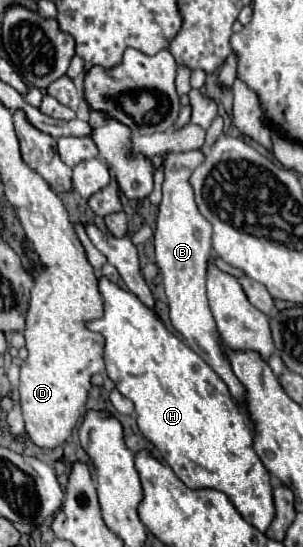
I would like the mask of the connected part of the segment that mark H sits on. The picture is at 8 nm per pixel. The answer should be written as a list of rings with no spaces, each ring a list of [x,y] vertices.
[[[97,277],[97,281],[103,297],[103,317],[87,321],[85,327],[105,337],[103,359],[107,365],[107,375],[117,385],[121,395],[133,401],[141,433],[157,447],[161,457],[187,487],[211,487],[223,491],[247,523],[259,531],[265,531],[265,527],[269,527],[273,521],[273,489],[269,485],[269,471],[263,467],[253,449],[253,429],[245,411],[237,407],[223,379],[175,333],[171,333],[157,313],[143,305],[137,295],[109,281],[107,277]]]

